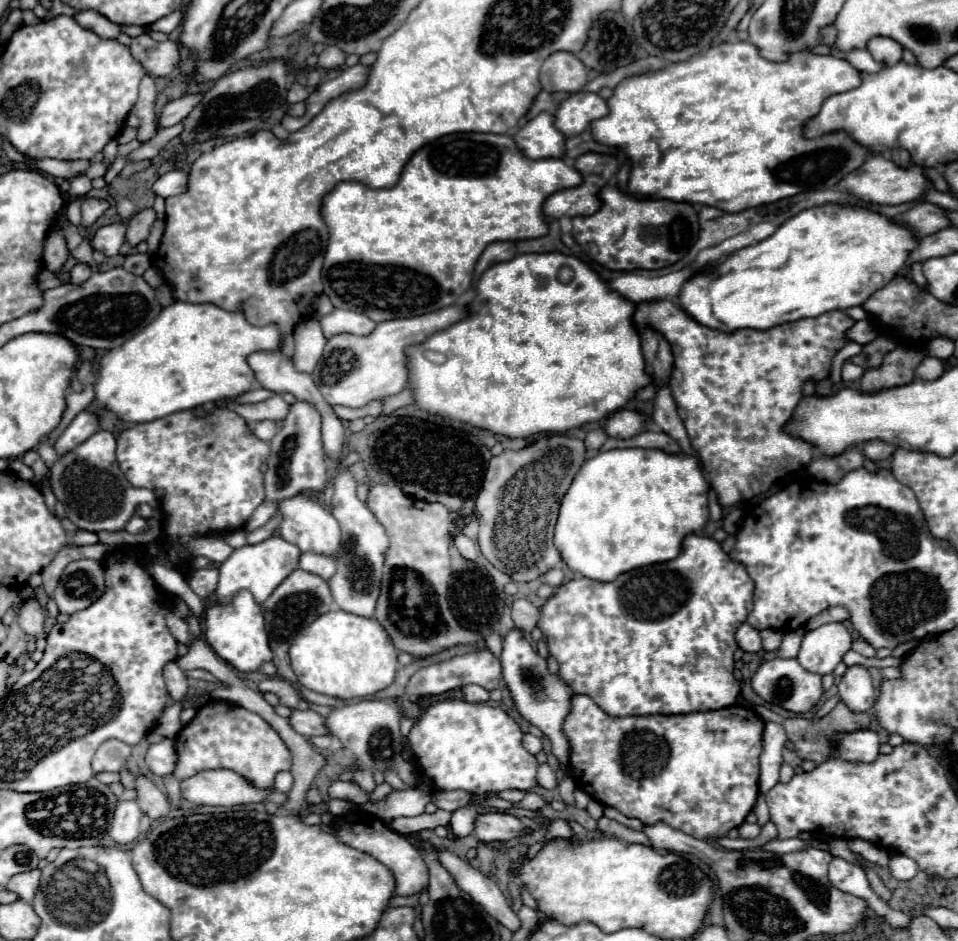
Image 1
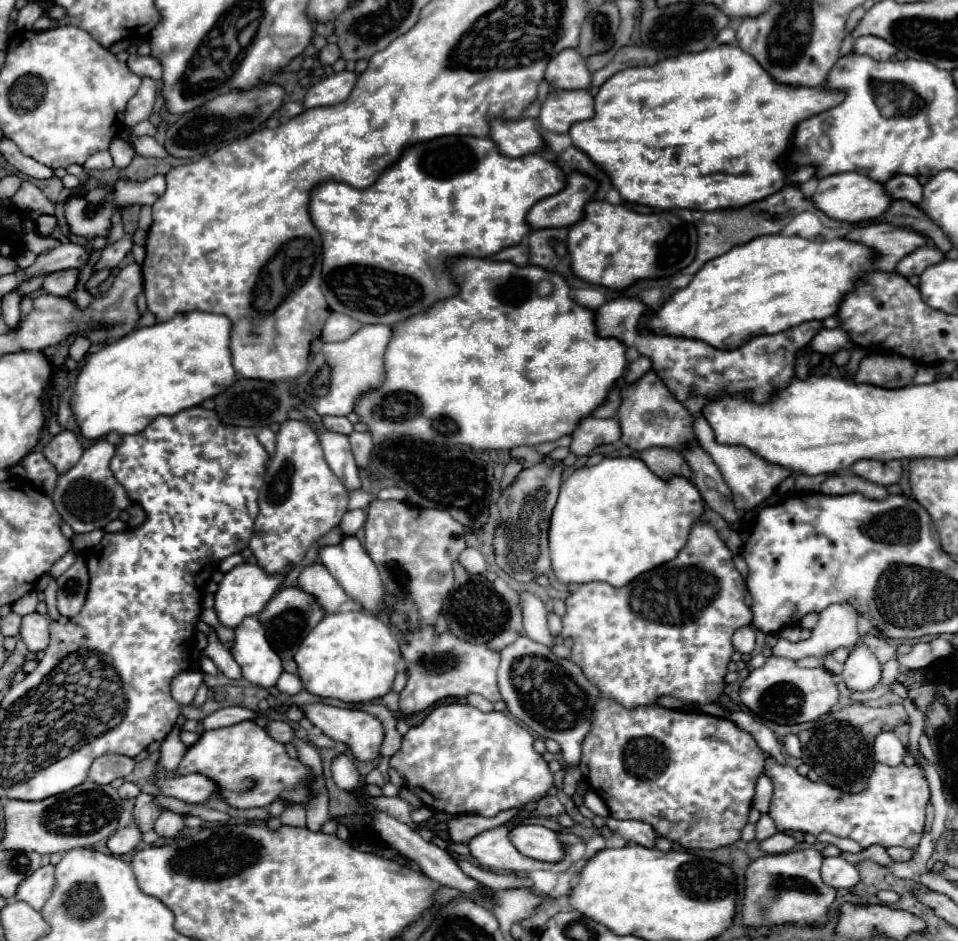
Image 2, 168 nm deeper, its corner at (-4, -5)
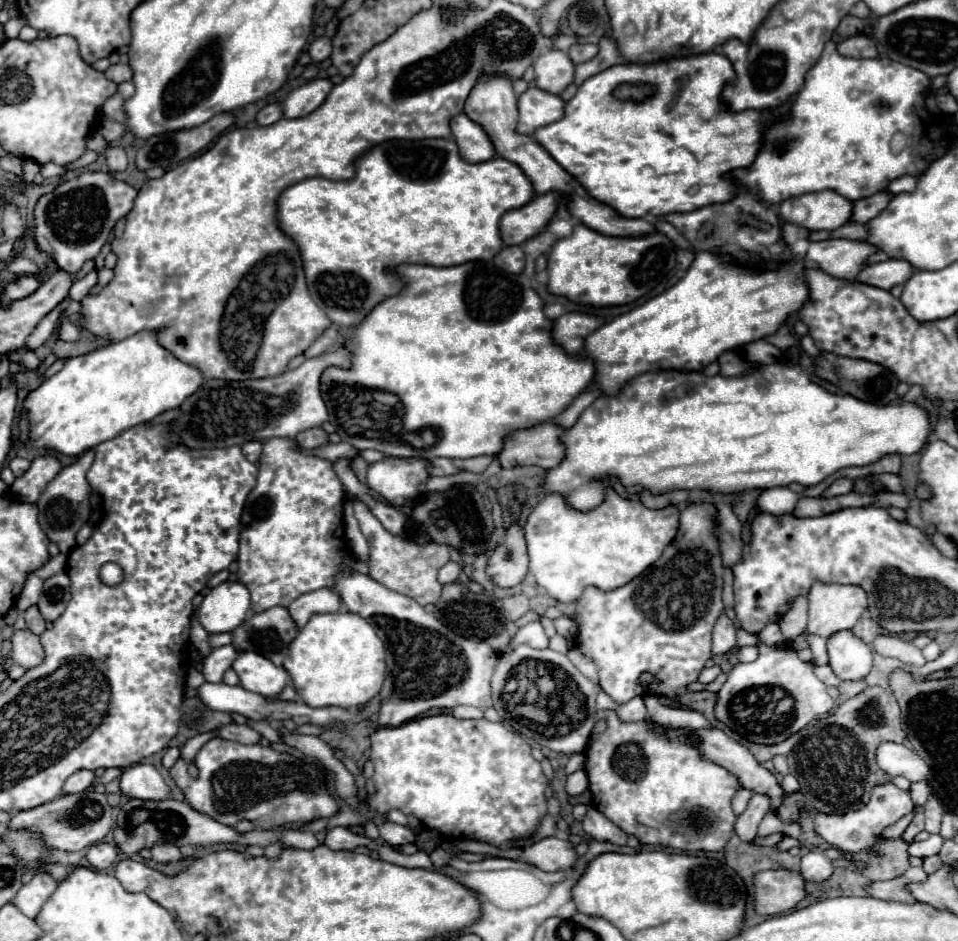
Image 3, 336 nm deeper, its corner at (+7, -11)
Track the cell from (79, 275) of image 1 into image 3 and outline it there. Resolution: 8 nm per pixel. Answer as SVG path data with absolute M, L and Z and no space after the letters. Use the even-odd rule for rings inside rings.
M23 275L23 277L17 277L13 281L7 281L1 289L1 295L3 299L9 299L9 301L17 301L17 299L23 299L27 295L31 295L33 291L37 291L41 285L41 281L33 275Z

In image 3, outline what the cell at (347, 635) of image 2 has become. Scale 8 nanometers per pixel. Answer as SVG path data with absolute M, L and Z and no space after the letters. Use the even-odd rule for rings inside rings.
M355 613L313 615L289 645L283 667L309 707L357 707L373 699L385 679L385 645L375 629Z

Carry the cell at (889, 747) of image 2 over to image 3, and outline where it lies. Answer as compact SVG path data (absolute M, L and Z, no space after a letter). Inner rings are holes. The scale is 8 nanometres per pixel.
M897 743L879 745L877 763L891 777L901 775L901 777L909 779L911 783L925 781L931 773L929 765L923 761L921 755L917 755L913 749L907 749L905 745L897 745Z

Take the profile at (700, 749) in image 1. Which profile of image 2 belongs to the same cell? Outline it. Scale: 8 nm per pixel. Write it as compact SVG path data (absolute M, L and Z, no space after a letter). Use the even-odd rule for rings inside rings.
M600 699L594 707L592 729L590 729L588 737L584 739L584 753L582 753L582 761L580 761L580 771L582 771L584 779L590 783L590 787L604 799L604 803L608 805L610 815L614 819L636 819L636 821L650 823L660 837L676 841L686 849L718 849L724 845L732 845L740 839L740 831L748 823L748 813L750 813L752 799L756 793L754 791L756 779L764 771L764 759L766 759L766 753L760 751L760 747L752 739L752 735L748 735L746 731L740 731L740 727L736 727L736 723L732 723L730 719L712 717L712 715L704 715L704 713L696 713L696 711L666 709L666 707L638 707L638 709L630 711L630 709L624 709L622 705L618 705L616 701Z

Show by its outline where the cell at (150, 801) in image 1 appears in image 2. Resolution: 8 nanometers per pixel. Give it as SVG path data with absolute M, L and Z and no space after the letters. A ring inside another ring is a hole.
M162 811L156 819L156 825L154 825L154 831L160 835L160 837L174 837L180 829L184 827L182 823L182 817L178 813L172 813L172 811Z

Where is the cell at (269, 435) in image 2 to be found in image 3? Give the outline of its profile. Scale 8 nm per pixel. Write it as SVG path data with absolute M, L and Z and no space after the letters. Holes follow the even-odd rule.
M247 441L245 445L241 445L241 451L245 453L245 457L253 463L259 461L259 455L261 455L261 449L263 449L263 443L261 441Z

